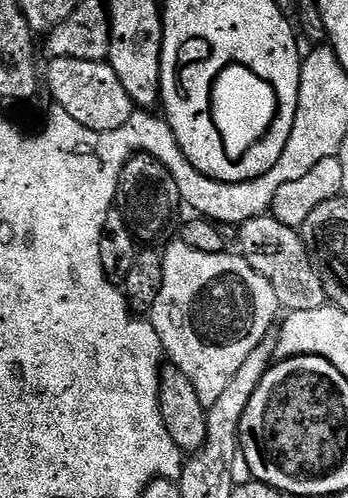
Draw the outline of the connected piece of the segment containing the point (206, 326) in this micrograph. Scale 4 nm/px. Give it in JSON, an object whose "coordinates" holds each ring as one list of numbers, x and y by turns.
{"coordinates":[[176,241,168,251,162,252,163,280,161,293,157,293,157,301,149,312,149,322,155,327,157,337,161,337,164,356,170,366,181,369,189,381,193,381,193,389,197,389,197,397,201,397,201,405,207,408,217,405,221,393,225,393,229,381,241,369,241,364,253,349,272,330,271,322,275,314,281,311,277,301,277,293,273,293,273,285,249,265,242,254,203,253,190,248,182,241]]}

